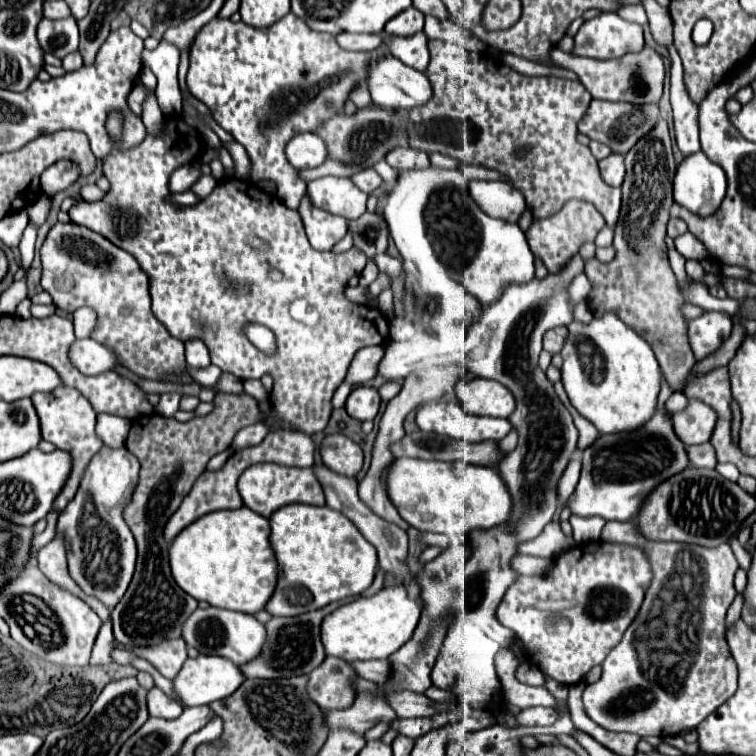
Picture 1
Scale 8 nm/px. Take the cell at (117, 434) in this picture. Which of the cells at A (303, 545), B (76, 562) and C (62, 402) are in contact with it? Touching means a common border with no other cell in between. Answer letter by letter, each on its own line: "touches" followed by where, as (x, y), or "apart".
A: apart
B: touches (113, 448)
C: touches (97, 431)

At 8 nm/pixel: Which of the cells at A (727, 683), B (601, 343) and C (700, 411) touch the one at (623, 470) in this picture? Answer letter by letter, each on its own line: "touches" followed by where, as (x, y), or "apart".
A: touches (620, 521)
B: touches (629, 430)
C: touches (676, 431)

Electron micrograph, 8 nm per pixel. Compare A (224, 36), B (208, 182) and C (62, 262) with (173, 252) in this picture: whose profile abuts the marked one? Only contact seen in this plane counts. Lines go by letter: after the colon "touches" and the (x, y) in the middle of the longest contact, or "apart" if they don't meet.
A: touches (283, 202)
B: touches (212, 190)
C: touches (141, 269)

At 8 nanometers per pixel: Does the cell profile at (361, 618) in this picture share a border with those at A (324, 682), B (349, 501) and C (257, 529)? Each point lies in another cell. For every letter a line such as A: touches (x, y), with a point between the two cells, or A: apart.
A: touches (337, 657)
B: touches (407, 589)
C: apart

